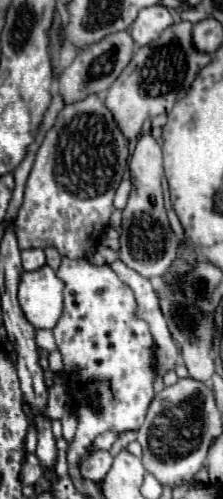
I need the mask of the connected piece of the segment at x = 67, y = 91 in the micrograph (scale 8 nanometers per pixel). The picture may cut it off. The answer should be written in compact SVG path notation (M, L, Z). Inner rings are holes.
M128 31L114 33L114 37L106 37L106 41L100 41L98 45L92 45L86 51L80 51L76 59L72 61L72 65L64 69L64 73L58 79L58 91L64 103L72 105L90 95L100 95L104 89L108 89L118 79L122 69L130 63L132 55L134 55L134 41Z

